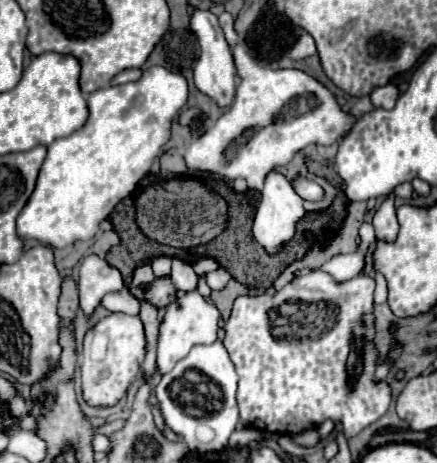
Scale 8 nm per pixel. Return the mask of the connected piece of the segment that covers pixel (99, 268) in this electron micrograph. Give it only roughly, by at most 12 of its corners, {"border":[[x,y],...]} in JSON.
{"border":[[102,257],[80,265],[80,307],[86,315],[106,293],[124,287],[122,275]]}

